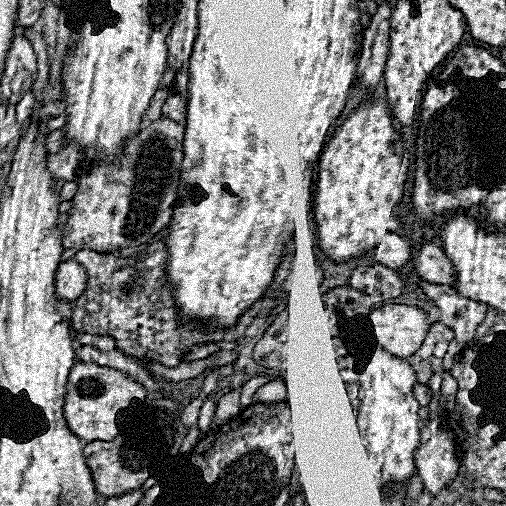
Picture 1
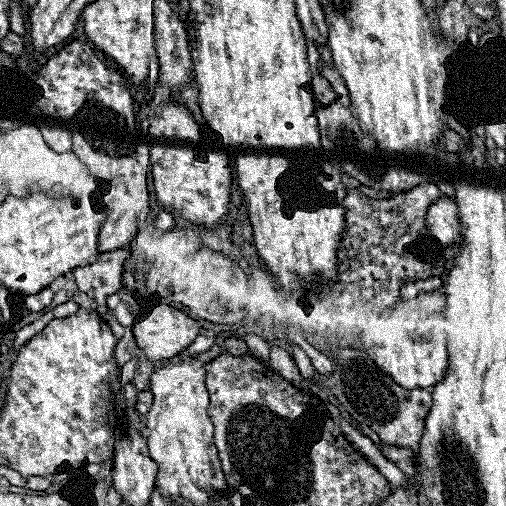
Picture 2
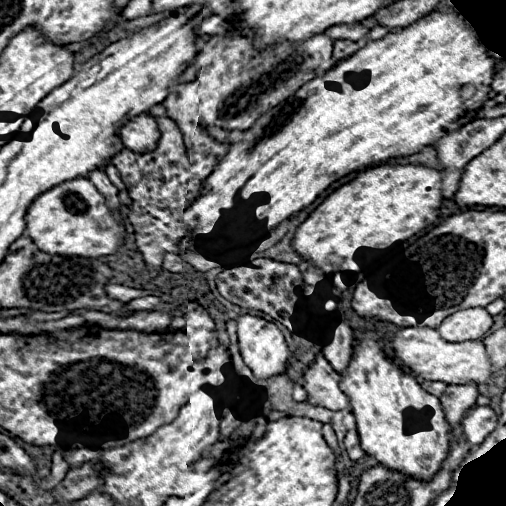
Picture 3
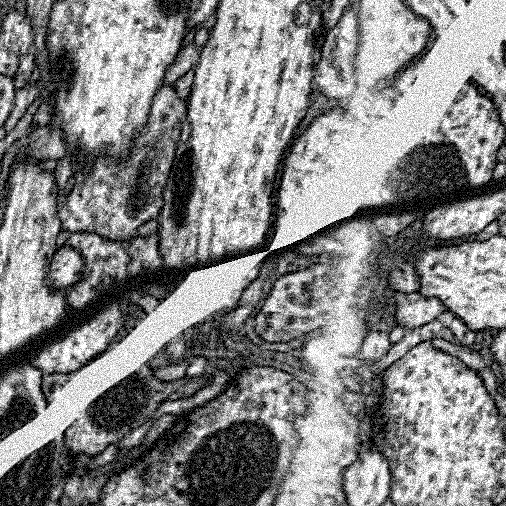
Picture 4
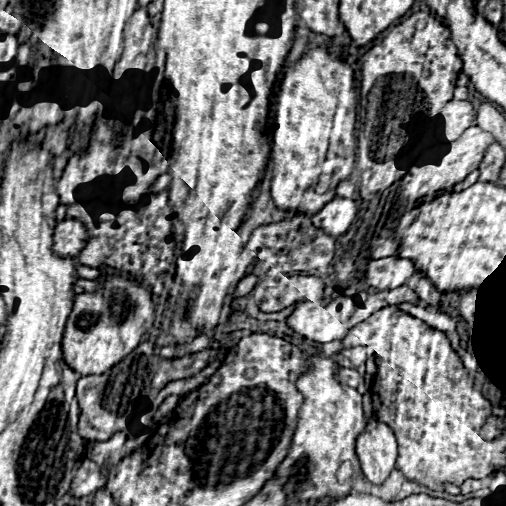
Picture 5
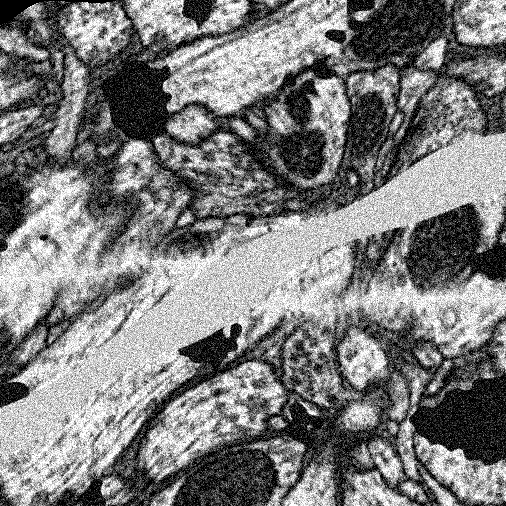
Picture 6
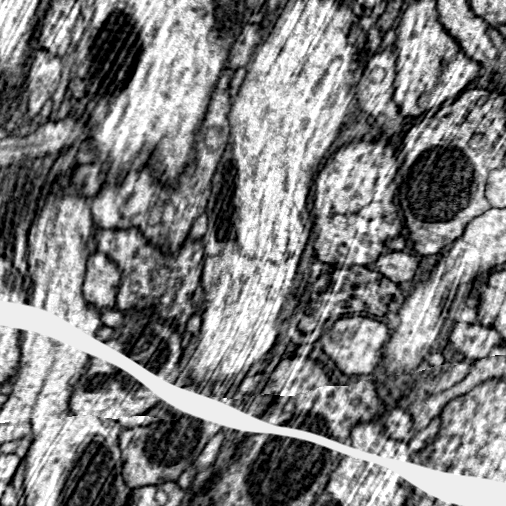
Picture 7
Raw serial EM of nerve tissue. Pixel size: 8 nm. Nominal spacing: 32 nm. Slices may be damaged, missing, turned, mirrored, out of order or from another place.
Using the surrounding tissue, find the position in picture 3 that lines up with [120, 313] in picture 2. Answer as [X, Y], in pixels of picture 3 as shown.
[284, 399]

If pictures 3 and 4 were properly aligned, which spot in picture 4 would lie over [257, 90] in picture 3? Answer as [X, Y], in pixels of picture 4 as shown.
[144, 178]

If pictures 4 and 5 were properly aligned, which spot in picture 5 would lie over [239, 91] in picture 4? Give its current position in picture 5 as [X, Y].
[213, 18]

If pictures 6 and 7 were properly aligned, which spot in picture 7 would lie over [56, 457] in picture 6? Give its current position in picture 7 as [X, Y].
[315, 53]

